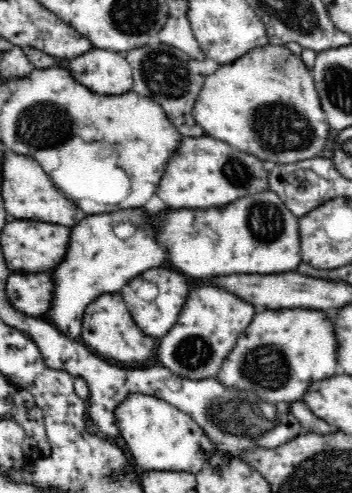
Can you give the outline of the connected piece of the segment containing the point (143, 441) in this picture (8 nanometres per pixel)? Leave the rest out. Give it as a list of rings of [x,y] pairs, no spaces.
[[[144,394],[126,396],[126,400],[122,400],[118,404],[114,415],[119,425],[119,435],[124,438],[136,464],[145,471],[186,471],[196,474],[202,467],[207,467],[209,458],[217,450],[215,444],[206,436],[203,428],[189,414],[155,396]]]

